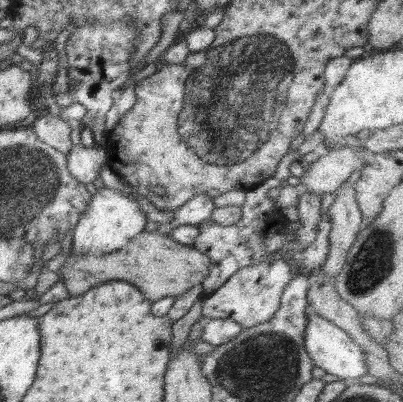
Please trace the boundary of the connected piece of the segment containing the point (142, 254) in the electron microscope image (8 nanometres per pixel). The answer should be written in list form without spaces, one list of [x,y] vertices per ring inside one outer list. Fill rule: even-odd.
[[[143,230],[136,238],[133,238],[121,251],[115,253],[107,253],[105,255],[77,255],[71,253],[60,268],[60,278],[64,279],[64,285],[69,291],[69,295],[83,295],[89,287],[97,285],[97,283],[105,283],[109,280],[119,280],[133,283],[135,287],[141,289],[141,293],[151,299],[157,301],[166,297],[177,297],[191,289],[194,285],[201,284],[208,274],[208,265],[210,259],[203,256],[203,253],[191,246],[180,245],[175,242],[167,233],[147,232]]]

